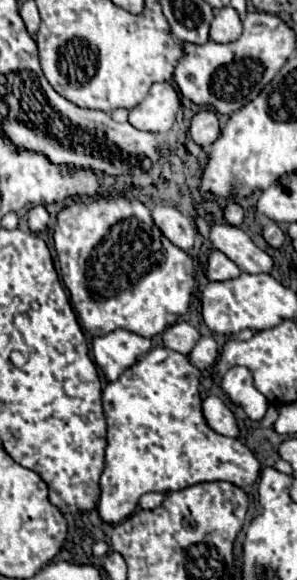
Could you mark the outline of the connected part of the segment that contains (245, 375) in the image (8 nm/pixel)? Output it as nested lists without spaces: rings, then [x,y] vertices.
[[[231,367],[221,381],[221,389],[229,395],[229,399],[239,405],[249,419],[261,421],[267,411],[267,399],[253,385],[253,375],[247,367]]]

